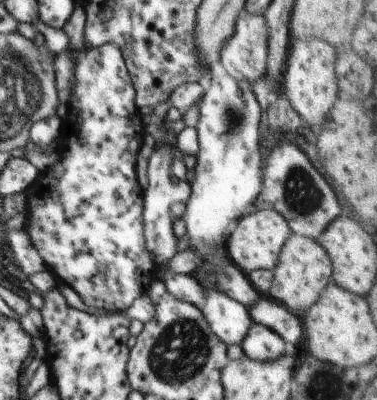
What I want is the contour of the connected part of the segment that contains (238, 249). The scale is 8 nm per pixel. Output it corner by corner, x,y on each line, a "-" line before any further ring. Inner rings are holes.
260,209
247,217
242,216
226,241
228,259
238,266
243,274
249,274
254,270
273,270
278,263
280,251
291,233
287,219
277,211

